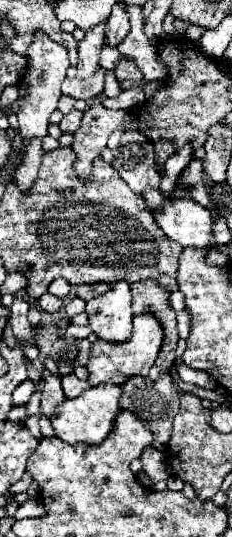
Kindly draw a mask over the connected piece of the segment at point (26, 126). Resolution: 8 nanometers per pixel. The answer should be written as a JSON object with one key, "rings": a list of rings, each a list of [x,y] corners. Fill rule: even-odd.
{"rings":[[[38,30],[34,32],[34,40],[26,52],[26,58],[28,58],[28,70],[26,70],[26,76],[24,76],[24,84],[26,84],[26,96],[18,108],[18,122],[20,122],[20,132],[24,136],[24,144],[30,140],[30,138],[42,138],[46,136],[48,132],[48,116],[56,110],[58,106],[58,98],[62,96],[60,92],[60,84],[62,80],[66,78],[66,70],[70,66],[70,60],[68,60],[68,50],[50,40],[46,36],[46,32]]]}

